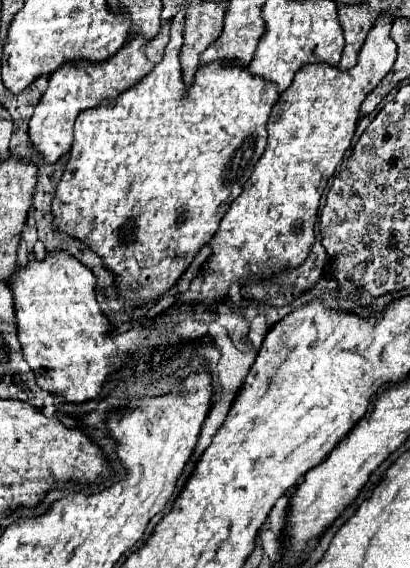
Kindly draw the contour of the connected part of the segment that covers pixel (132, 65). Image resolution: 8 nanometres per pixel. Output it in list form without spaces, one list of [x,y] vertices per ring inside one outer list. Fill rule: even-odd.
[[[161,21],[159,35],[155,35],[151,43],[143,43],[139,35],[133,35],[115,55],[111,55],[111,59],[105,59],[103,63],[65,63],[63,67],[59,67],[59,71],[51,73],[49,87],[39,99],[35,113],[29,121],[31,143],[47,159],[47,163],[55,163],[61,155],[65,155],[71,149],[73,123],[83,109],[95,107],[99,103],[105,103],[105,99],[117,97],[121,91],[125,91],[143,75],[147,75],[147,71],[151,71],[155,63],[161,61],[163,49],[169,41],[169,27],[169,21]]]

